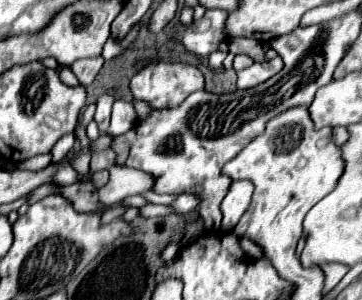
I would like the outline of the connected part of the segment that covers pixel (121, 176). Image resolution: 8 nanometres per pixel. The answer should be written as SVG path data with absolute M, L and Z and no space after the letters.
M109 167L107 171L109 171L109 183L99 189L99 201L105 205L119 203L129 195L145 193L153 185L153 177L137 169Z

